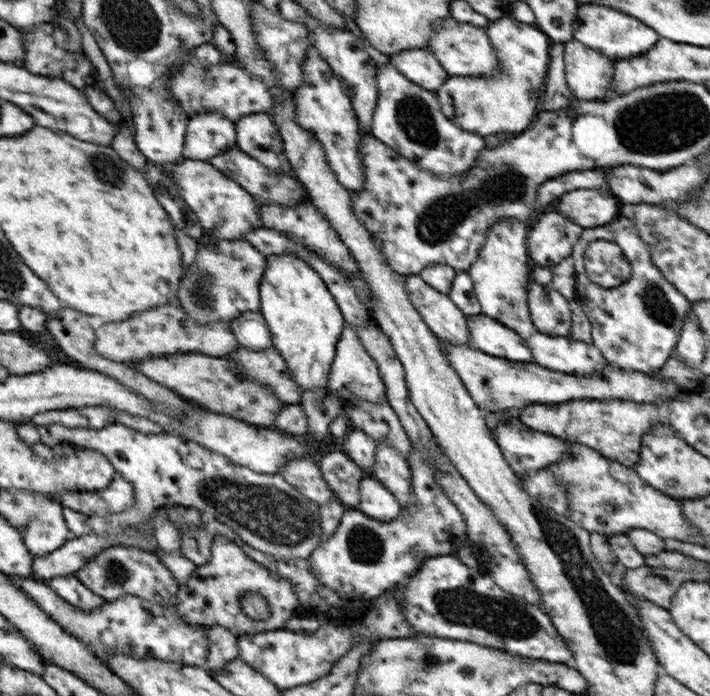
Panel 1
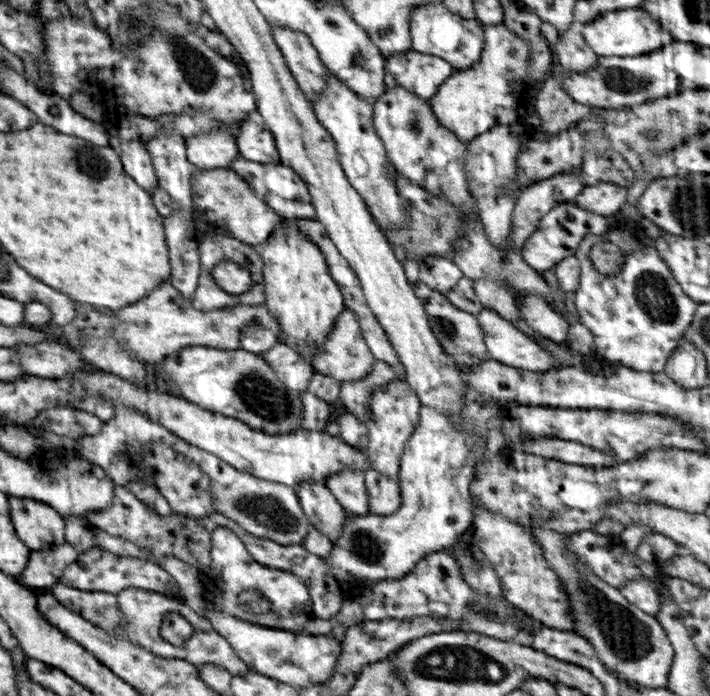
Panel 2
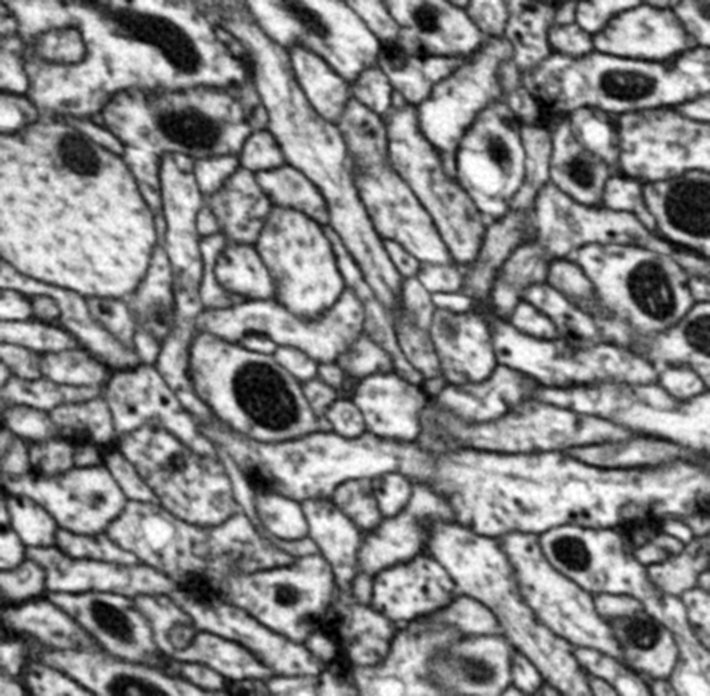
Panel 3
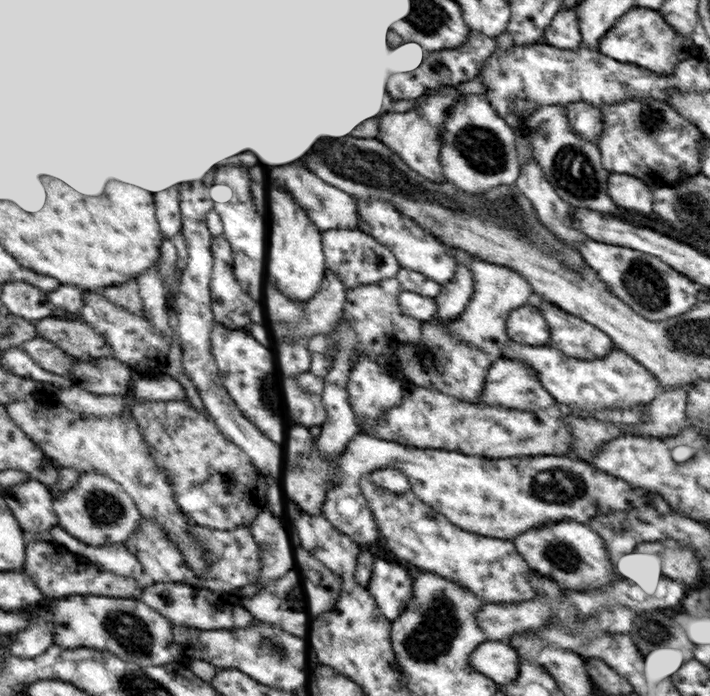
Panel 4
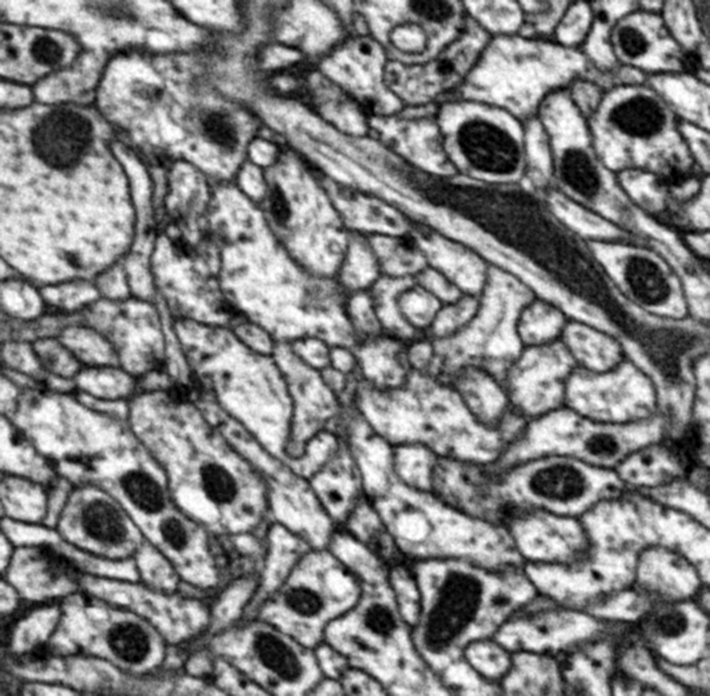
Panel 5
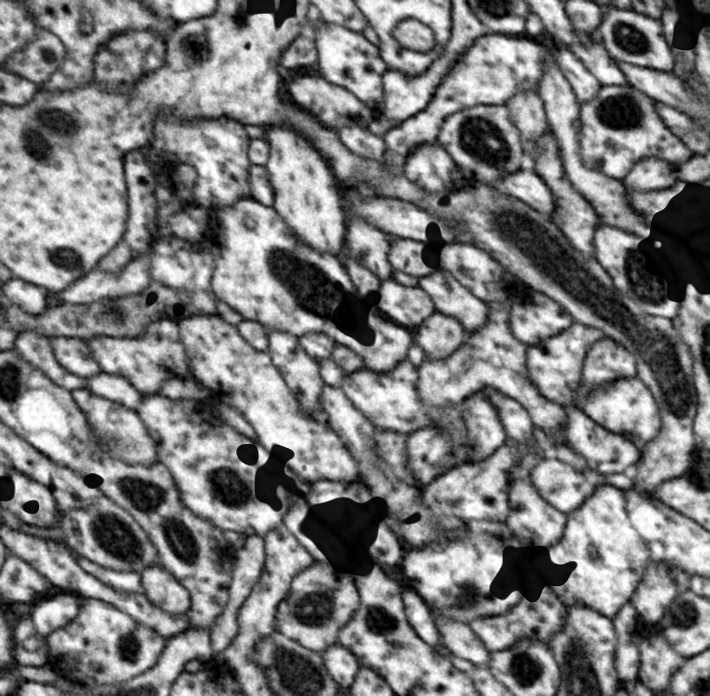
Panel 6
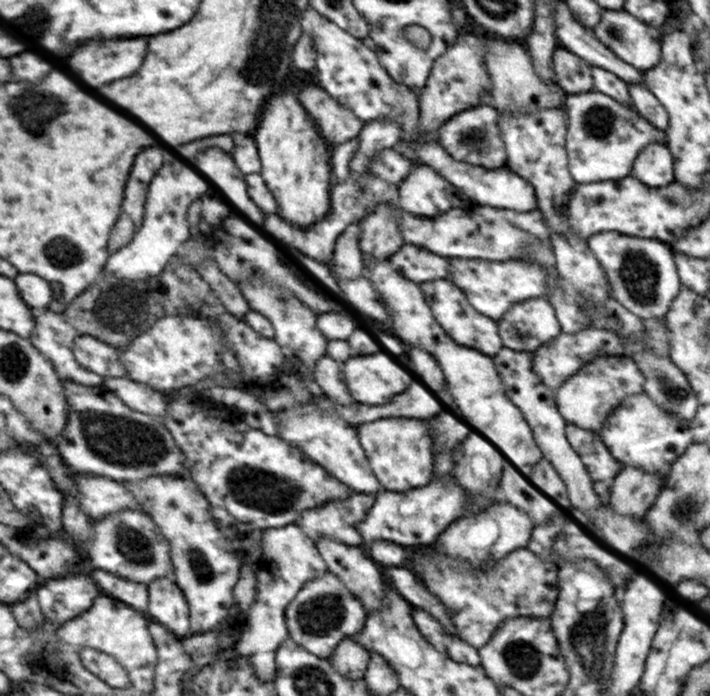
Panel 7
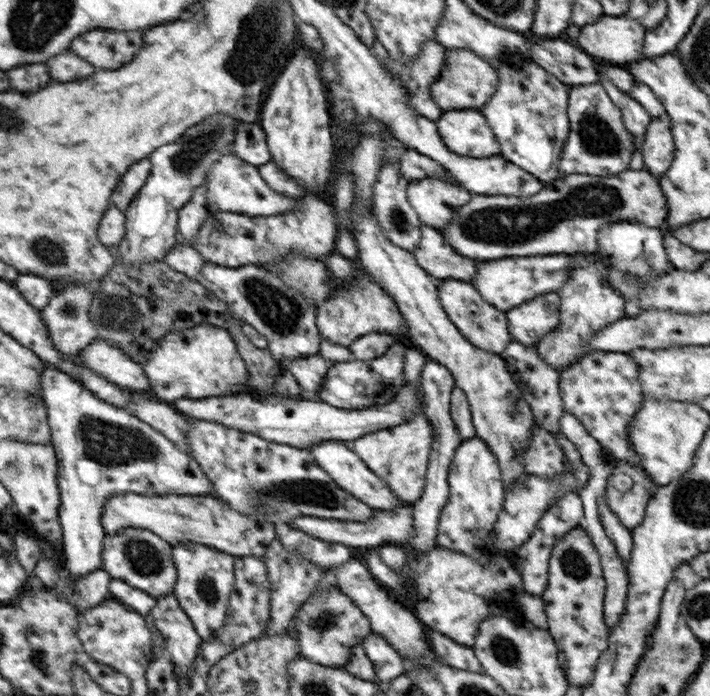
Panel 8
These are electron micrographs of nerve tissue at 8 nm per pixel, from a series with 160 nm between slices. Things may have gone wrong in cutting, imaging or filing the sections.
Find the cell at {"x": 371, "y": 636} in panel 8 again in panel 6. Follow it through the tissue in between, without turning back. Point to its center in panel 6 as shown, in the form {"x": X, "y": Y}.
{"x": 368, "y": 688}

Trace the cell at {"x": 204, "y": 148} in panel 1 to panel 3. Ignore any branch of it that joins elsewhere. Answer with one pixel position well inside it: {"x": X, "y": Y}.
{"x": 211, "y": 172}

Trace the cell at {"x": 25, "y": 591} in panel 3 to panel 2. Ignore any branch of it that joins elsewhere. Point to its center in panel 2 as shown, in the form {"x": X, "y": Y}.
{"x": 47, "y": 567}

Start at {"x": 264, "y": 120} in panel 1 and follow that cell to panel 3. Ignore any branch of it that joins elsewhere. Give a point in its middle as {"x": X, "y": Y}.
{"x": 259, "y": 153}

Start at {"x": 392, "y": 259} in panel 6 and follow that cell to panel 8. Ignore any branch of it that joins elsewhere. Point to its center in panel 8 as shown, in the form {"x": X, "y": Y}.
{"x": 435, "y": 255}

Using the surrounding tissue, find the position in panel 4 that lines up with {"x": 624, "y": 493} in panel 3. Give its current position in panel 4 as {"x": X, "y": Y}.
{"x": 618, "y": 494}

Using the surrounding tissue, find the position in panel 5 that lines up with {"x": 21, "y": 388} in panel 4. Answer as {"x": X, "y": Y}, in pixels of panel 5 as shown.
{"x": 12, "y": 389}

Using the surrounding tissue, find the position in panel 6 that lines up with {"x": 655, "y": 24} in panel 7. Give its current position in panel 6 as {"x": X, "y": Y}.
{"x": 656, "y": 23}

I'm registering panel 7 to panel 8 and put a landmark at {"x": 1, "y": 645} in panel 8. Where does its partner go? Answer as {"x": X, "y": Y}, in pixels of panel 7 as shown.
{"x": 2, "y": 643}

